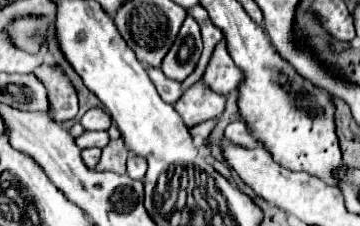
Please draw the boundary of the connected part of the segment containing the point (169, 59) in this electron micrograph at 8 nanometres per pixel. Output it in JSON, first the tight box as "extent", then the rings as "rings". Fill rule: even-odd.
{"extent":[161,16,203,82],"rings":[[[189,16],[179,30],[179,38],[163,58],[161,66],[163,74],[171,80],[183,82],[195,70],[201,52],[203,52],[203,42],[201,42],[199,24]]]}

